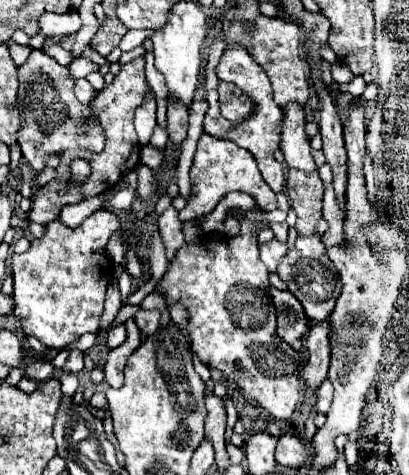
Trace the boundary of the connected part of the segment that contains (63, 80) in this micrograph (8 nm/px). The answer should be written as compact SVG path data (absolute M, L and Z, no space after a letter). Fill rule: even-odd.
M32 49L28 61L18 71L20 81L28 83L28 109L22 109L18 143L22 147L24 159L28 165L32 165L34 171L42 171L46 167L44 157L50 153L60 155L68 149L88 149L98 153L104 149L106 137L102 129L94 121L88 121L92 119L88 103L96 97L96 91L86 79L74 81L66 67L58 65L52 57L38 49Z

